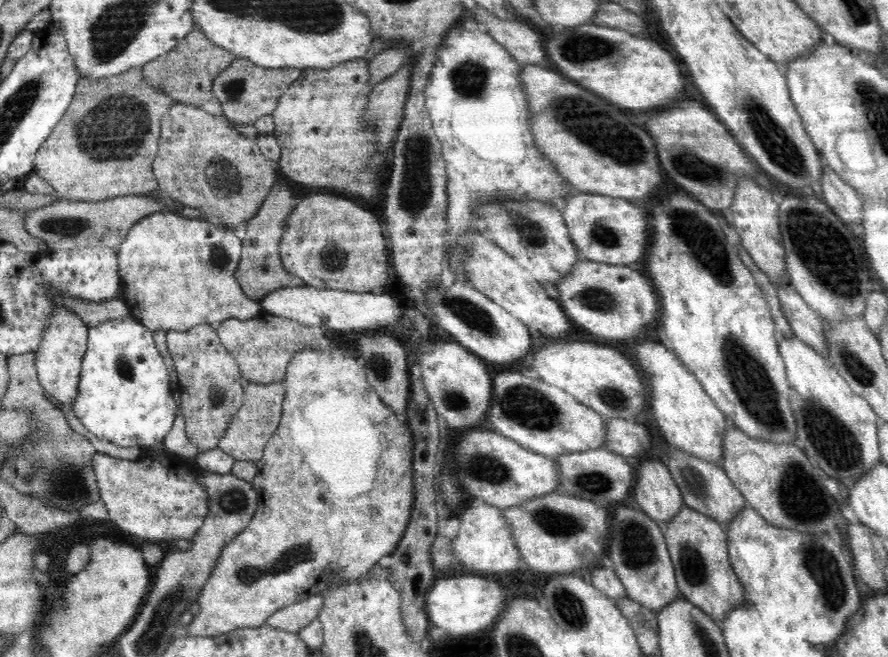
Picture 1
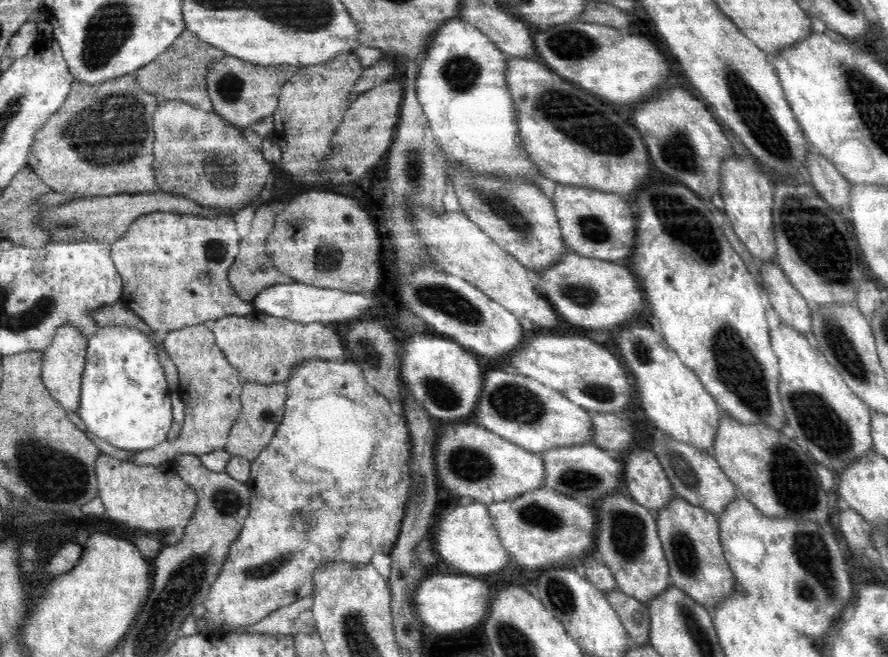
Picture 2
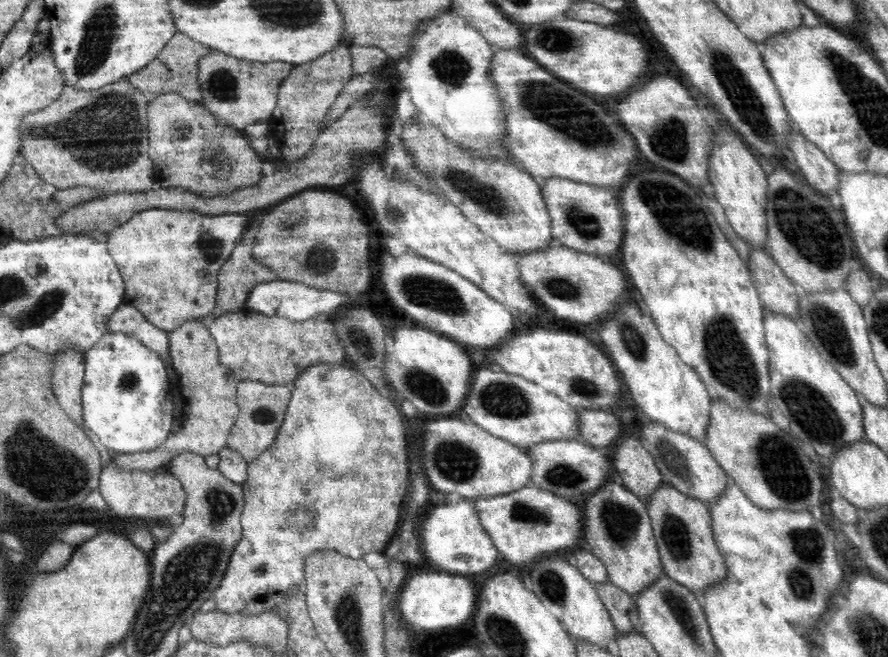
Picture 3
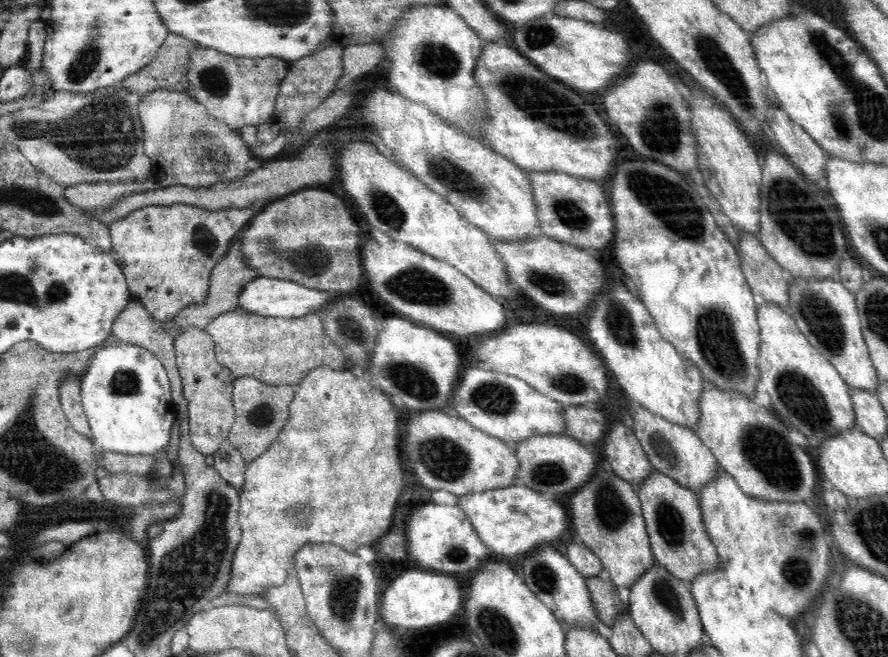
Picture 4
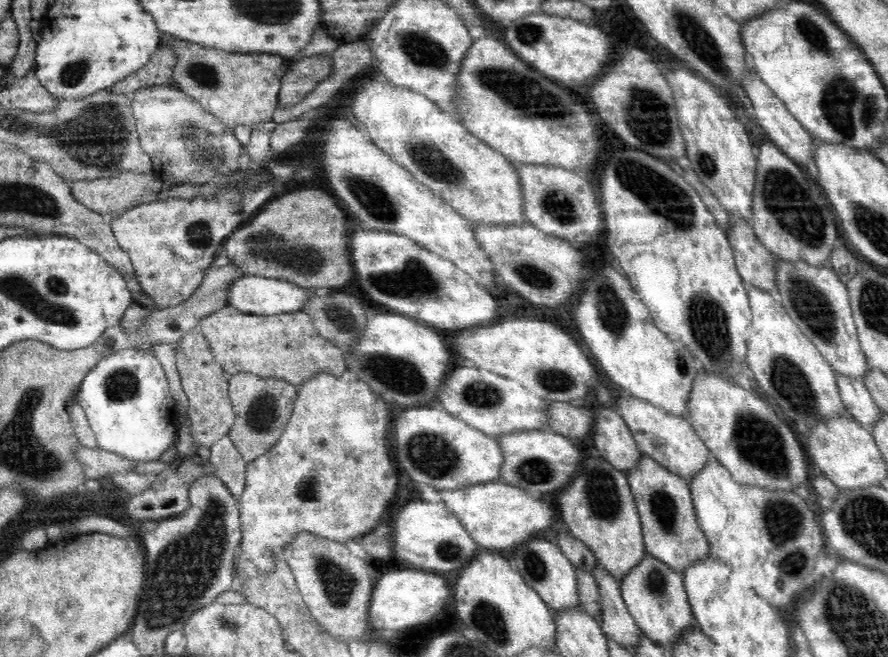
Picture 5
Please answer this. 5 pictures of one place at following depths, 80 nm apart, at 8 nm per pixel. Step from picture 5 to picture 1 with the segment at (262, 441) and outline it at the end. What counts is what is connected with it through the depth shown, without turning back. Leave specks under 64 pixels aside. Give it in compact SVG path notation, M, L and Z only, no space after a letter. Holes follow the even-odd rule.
M281 381L271 383L250 383L244 385L244 400L240 410L232 417L218 447L235 460L259 461L269 438L278 428L282 405L285 397L285 385Z

